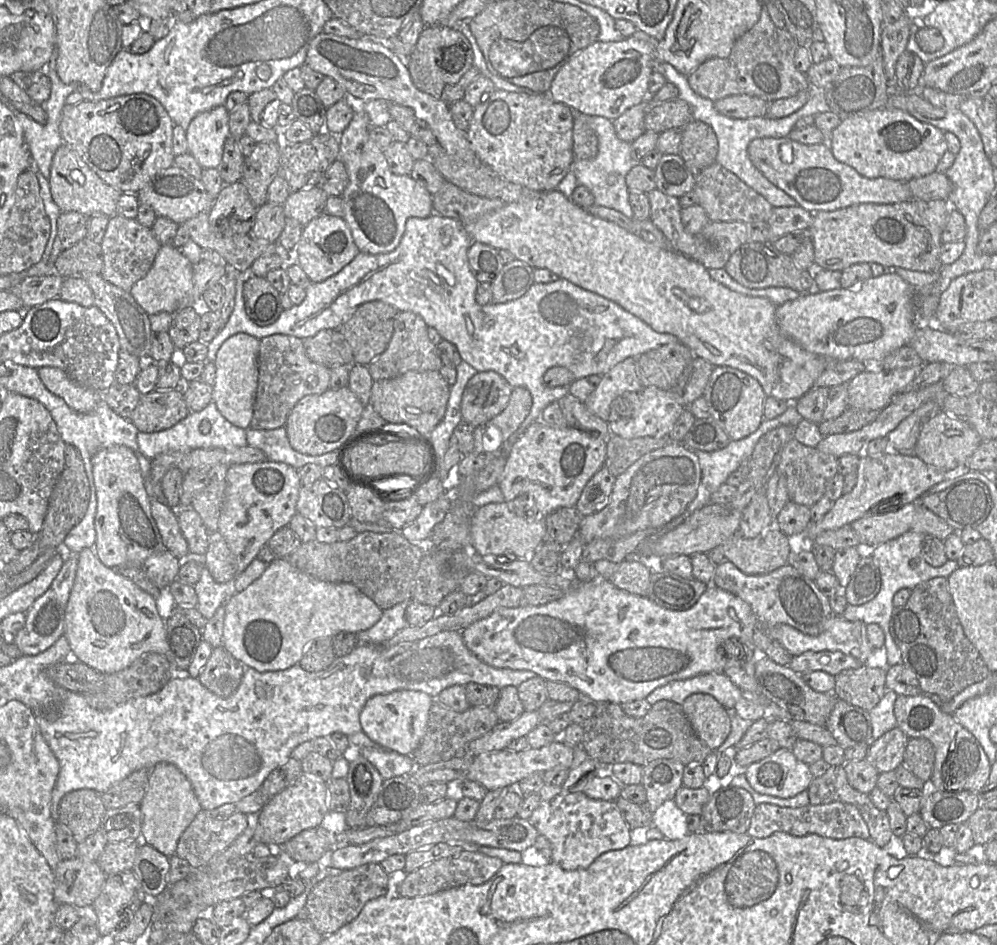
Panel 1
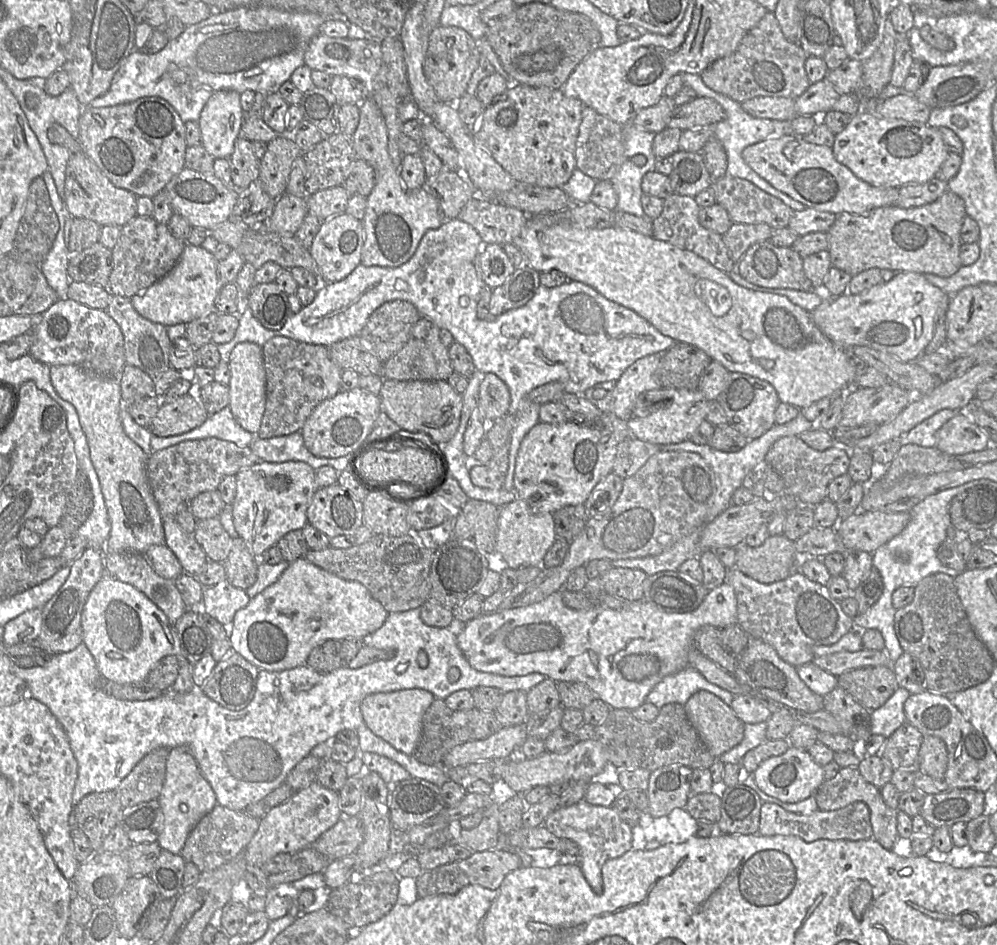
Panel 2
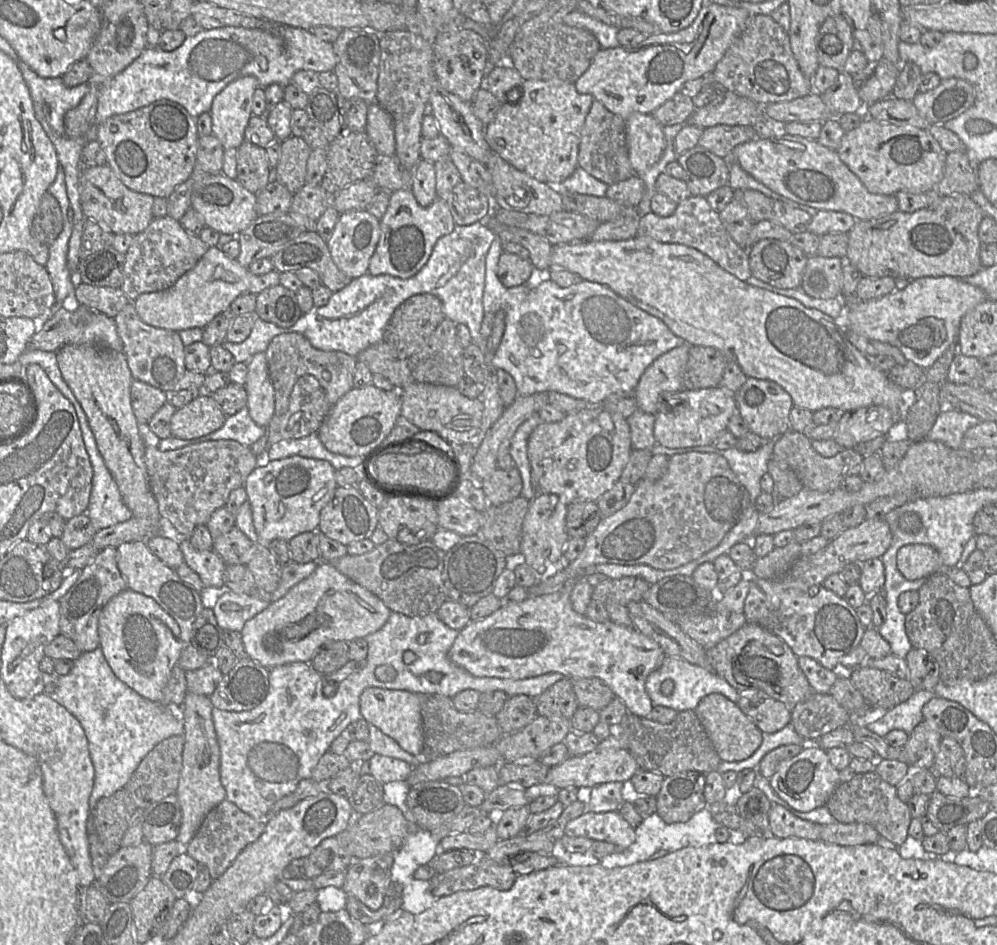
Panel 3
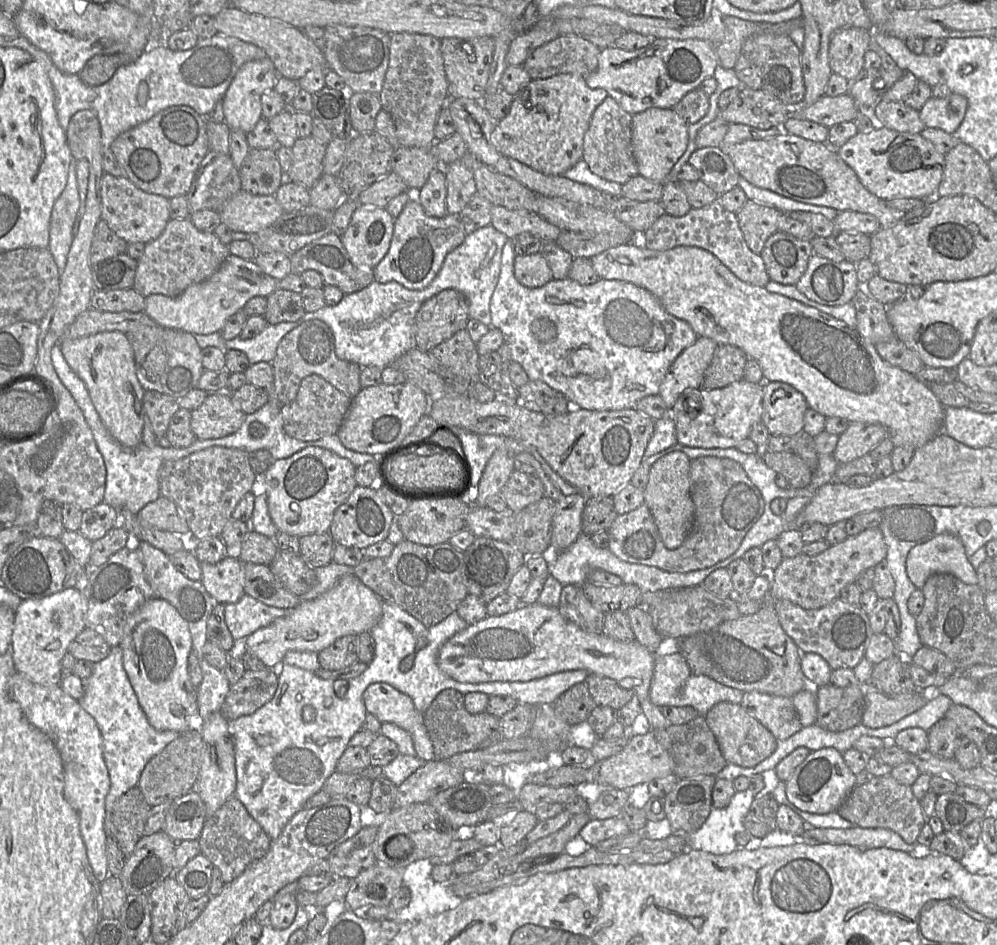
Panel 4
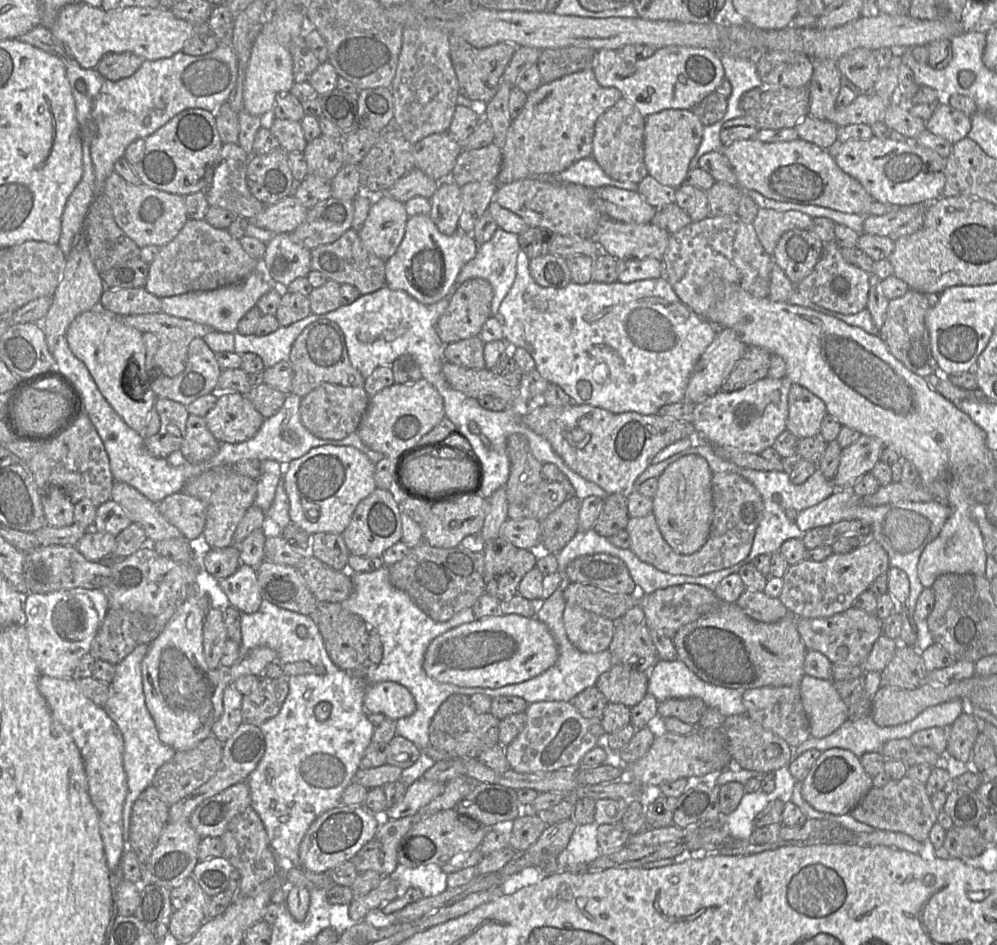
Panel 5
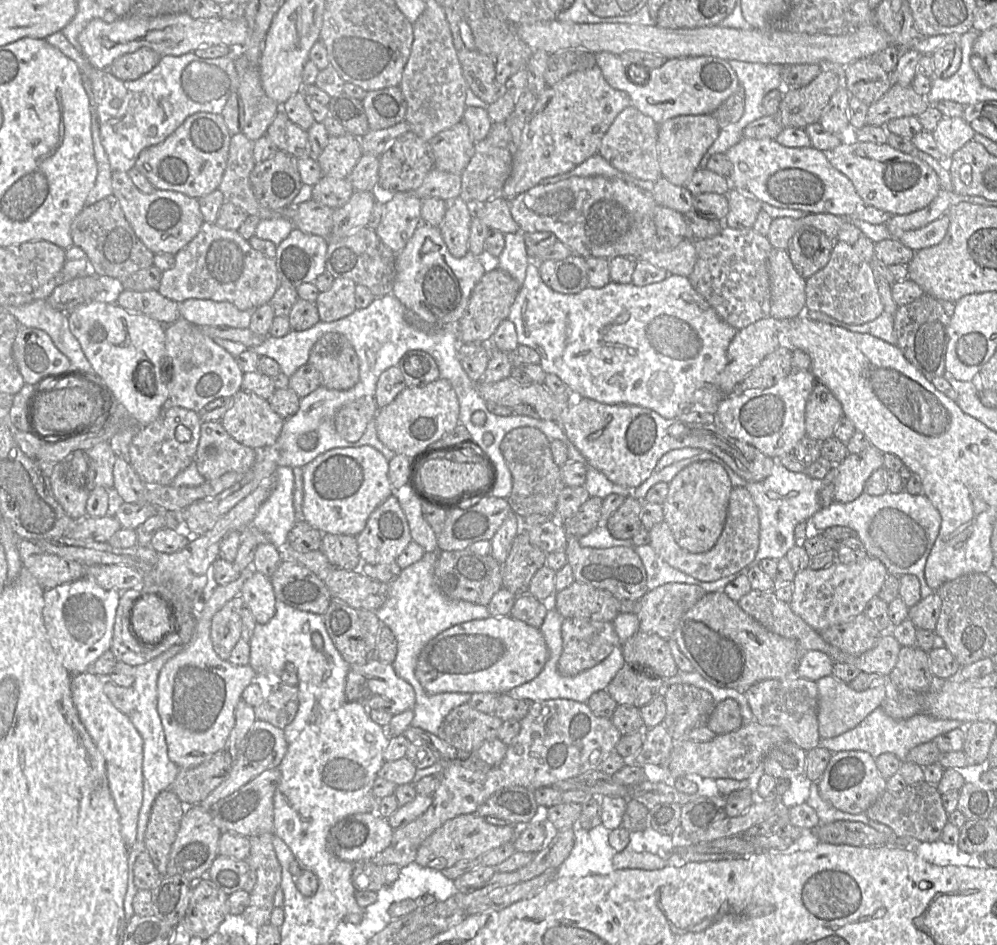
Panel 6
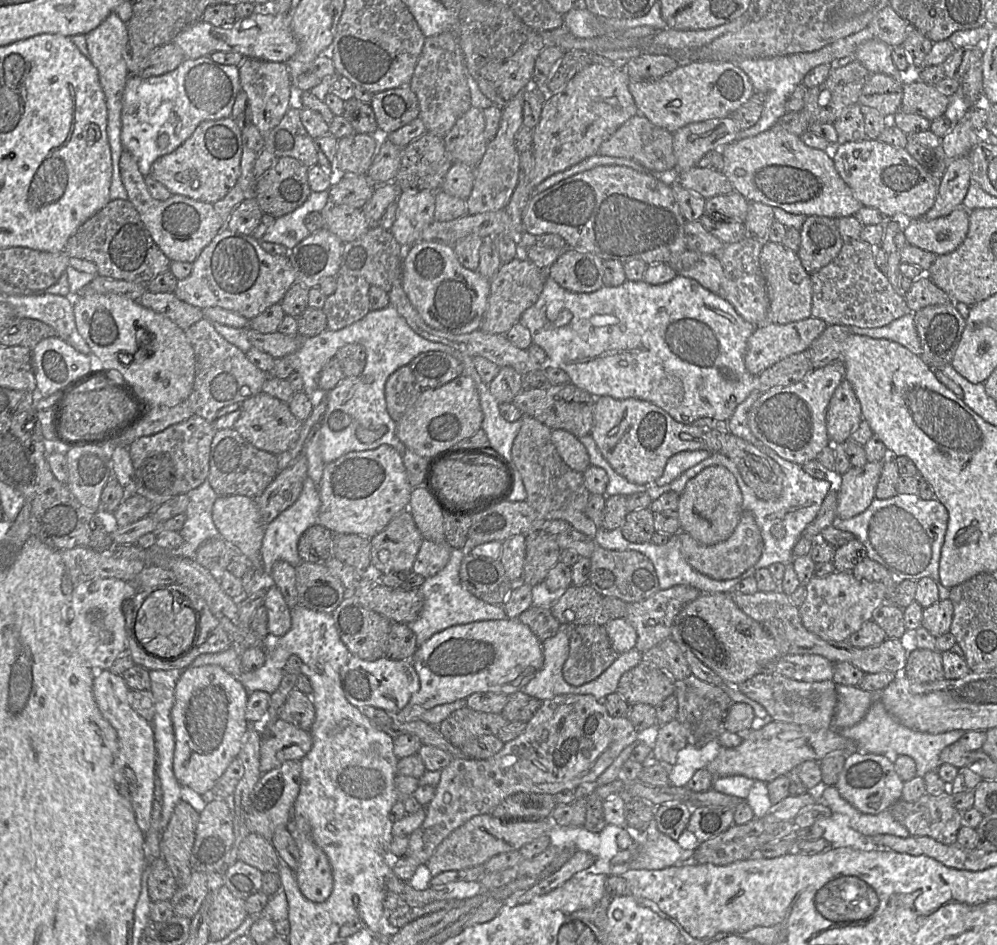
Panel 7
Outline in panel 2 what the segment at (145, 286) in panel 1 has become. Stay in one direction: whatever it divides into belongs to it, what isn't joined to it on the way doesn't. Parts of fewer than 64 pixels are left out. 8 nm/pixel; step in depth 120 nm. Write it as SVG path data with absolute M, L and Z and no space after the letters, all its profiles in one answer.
M187 244L175 266L144 291L131 297L134 309L151 322L164 326L187 324L215 310L215 299L222 287L217 274L218 260L201 245Z

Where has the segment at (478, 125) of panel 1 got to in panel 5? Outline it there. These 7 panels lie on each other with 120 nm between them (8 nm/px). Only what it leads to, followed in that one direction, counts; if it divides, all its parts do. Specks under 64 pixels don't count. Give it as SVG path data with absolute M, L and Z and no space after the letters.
M584 69L549 83L542 83L527 94L526 103L518 116L512 119L501 146L502 164L496 179L497 186L526 178L549 177L558 174L575 162L592 154L594 126L597 119L622 98L614 87L601 86L593 69Z

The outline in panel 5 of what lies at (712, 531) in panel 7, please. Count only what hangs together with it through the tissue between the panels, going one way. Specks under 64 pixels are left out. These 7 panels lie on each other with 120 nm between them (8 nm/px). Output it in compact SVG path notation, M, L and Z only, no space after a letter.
M689 454L667 466L657 478L658 487L652 498L653 515L663 538L679 554L697 552L708 539L713 519L712 476L703 457Z

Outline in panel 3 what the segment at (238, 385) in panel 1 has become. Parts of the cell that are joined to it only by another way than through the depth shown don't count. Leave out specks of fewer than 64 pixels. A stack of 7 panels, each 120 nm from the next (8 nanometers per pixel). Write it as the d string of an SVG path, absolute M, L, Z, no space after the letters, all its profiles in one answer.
M265 352L254 354L248 362L244 387L250 417L257 425L267 427L274 416L275 395Z

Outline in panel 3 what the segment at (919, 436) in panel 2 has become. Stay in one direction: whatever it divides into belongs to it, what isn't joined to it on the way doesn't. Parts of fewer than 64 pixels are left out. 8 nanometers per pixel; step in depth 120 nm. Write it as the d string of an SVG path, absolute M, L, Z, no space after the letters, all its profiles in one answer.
M944 407L926 439L941 441L952 448L960 448L965 432L980 422L981 419L967 412Z

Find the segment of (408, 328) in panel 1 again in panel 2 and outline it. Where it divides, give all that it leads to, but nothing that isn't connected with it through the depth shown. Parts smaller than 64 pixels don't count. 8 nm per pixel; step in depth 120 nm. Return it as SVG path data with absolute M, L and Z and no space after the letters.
M421 317L411 330L404 347L383 365L384 380L447 381L454 372L446 347L440 339L440 328L428 318Z

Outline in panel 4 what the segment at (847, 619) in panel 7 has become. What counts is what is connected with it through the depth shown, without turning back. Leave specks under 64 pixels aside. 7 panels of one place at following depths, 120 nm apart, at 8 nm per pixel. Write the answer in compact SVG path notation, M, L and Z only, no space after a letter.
M878 527L863 529L855 536L847 536L844 541L830 545L828 549L815 556L799 554L784 558L772 571L773 581L770 595L776 599L792 602L804 609L819 609L840 598L842 589L855 583L858 575L885 560L887 546L883 533Z

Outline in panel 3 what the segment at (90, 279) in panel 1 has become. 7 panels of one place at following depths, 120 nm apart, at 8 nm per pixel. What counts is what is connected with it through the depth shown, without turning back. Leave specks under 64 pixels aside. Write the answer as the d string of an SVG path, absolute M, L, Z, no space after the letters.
M133 303L125 305L113 319L133 379L150 384L164 392L173 392L175 384L186 370L203 373L211 370L209 346L202 342L185 346L177 331L144 323L138 316Z

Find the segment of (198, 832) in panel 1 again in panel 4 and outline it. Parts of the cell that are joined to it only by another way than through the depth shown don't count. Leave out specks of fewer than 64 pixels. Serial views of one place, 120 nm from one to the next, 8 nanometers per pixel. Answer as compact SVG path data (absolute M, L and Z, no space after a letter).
M232 797L214 815L207 818L198 842L201 854L220 871L222 880L229 883L239 877L253 862L262 858L268 852L272 840L243 803Z

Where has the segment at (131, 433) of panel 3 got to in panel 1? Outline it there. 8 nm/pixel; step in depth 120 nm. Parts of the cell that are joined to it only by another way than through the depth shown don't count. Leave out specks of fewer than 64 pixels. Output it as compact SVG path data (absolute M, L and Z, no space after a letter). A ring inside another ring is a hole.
M42 367L38 369L38 375L42 383L51 393L62 398L70 408L77 412L88 413L102 401L102 392L79 385L60 368ZM110 445L93 454L91 465L97 497L93 551L111 569L141 567L146 559L163 551L165 546L151 514L150 497L145 489L138 458L124 445Z

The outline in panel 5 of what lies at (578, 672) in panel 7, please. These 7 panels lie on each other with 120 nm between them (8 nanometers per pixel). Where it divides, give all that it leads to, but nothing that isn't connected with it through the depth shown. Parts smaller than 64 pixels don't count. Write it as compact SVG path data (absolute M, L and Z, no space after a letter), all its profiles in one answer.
M566 603L563 624L571 644L584 653L599 653L609 648L615 621Z

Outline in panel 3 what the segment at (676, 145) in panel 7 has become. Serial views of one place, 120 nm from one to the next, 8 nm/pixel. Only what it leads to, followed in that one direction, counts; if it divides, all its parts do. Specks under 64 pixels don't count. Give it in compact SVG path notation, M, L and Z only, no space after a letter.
M632 113L625 120L628 157L635 174L642 174L662 156L667 142L663 126L651 114Z

